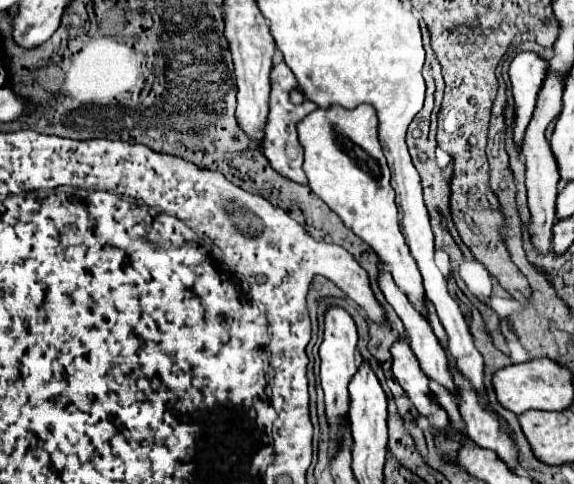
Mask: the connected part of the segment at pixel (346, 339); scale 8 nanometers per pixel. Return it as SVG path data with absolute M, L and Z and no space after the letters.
M329 306L325 310L325 330L323 330L323 342L319 348L319 358L321 358L321 388L325 392L325 414L329 420L329 426L333 428L333 440L339 440L339 426L341 418L347 416L349 412L349 392L347 384L349 378L353 376L353 370L359 366L359 352L357 352L357 326L351 314L341 308L341 306Z

